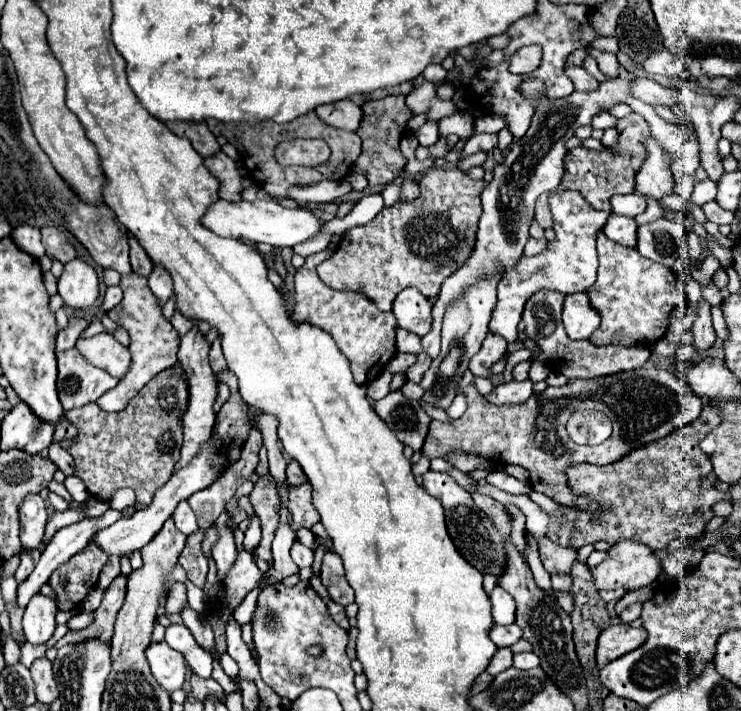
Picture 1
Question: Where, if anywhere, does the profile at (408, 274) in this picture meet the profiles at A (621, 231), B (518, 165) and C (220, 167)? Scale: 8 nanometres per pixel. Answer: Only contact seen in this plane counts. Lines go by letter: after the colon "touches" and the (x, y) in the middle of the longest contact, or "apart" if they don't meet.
A: apart
B: touches (474, 246)
C: apart

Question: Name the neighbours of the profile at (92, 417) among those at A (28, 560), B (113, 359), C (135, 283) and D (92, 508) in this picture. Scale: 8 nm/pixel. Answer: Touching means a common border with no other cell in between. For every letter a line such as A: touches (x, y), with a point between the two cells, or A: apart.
A: apart
B: apart
C: touches (135, 395)
D: touches (99, 499)

